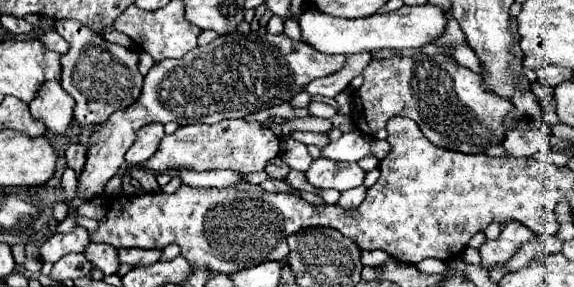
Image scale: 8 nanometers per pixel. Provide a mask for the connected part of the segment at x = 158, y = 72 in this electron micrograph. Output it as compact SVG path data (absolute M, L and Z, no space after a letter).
M230 33L204 47L192 49L192 53L182 59L164 59L144 77L144 87L136 103L112 113L106 123L94 127L88 141L88 161L78 177L78 193L88 199L102 193L108 179L122 167L124 153L132 147L136 133L148 123L174 121L178 125L212 125L224 119L246 117L260 109L290 101L312 79L340 71L344 61L344 55L324 55L306 43L270 33L264 37L258 37L256 33Z

